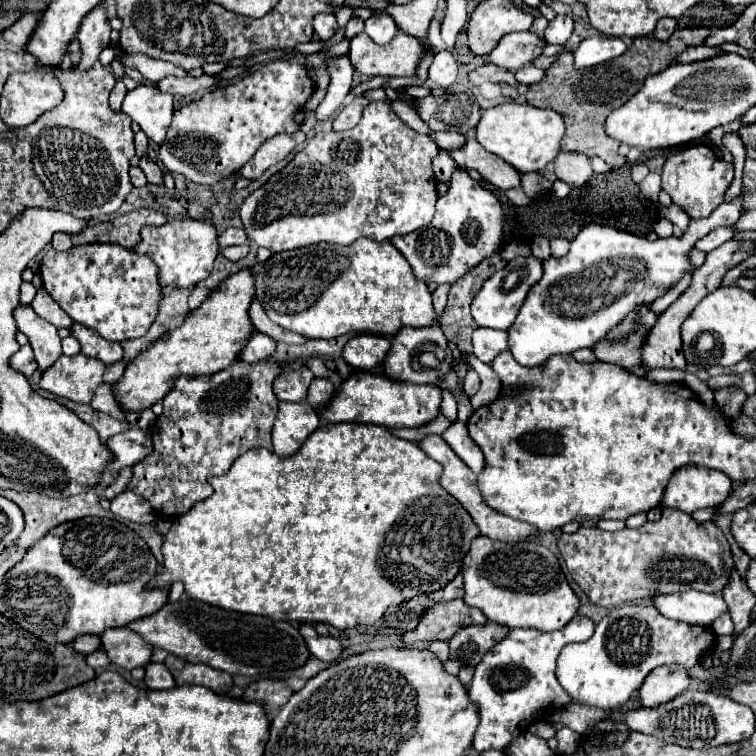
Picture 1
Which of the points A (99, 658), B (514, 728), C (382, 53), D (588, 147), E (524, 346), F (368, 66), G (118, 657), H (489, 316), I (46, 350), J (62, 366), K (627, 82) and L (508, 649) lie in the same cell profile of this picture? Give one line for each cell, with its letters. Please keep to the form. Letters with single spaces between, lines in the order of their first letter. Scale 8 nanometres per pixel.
A
B L
C F
D K
E
G
H
I
J

